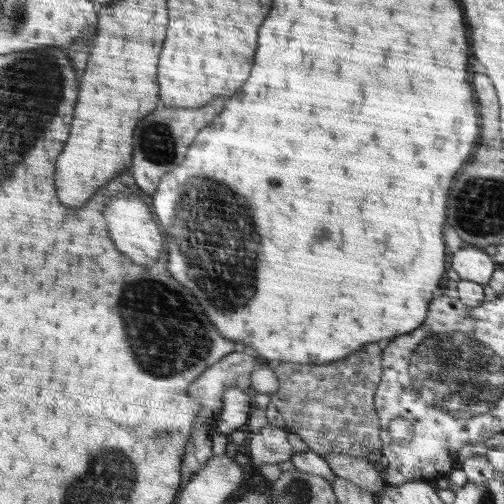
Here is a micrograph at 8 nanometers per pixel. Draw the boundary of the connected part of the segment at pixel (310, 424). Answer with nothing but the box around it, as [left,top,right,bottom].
[271,340,390,457]

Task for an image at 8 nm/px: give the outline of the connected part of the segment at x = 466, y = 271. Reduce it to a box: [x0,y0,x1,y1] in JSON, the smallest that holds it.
[452,246,498,285]

